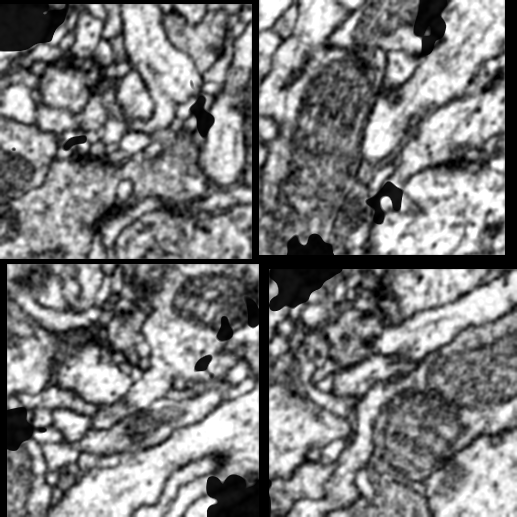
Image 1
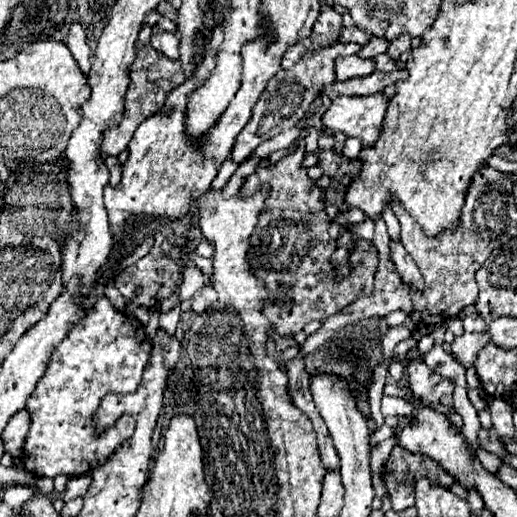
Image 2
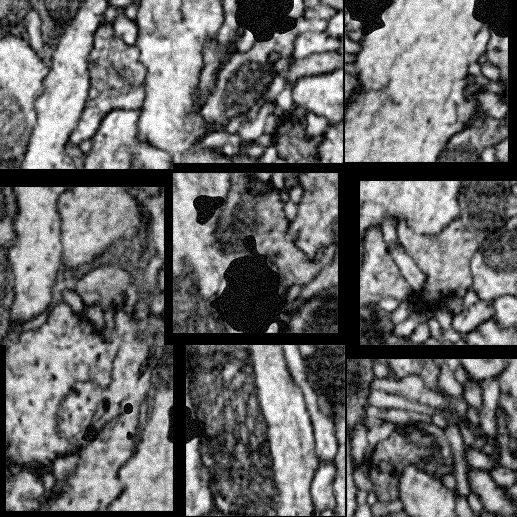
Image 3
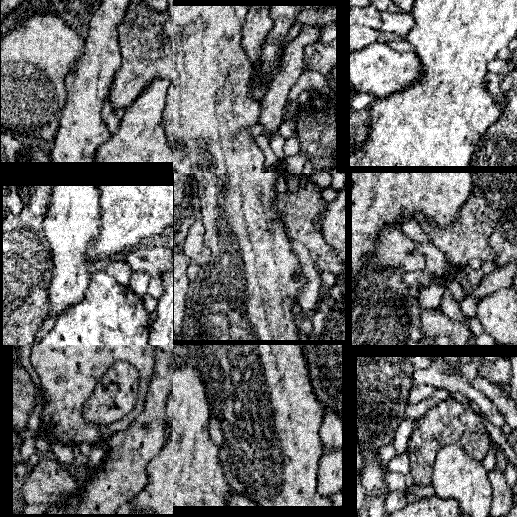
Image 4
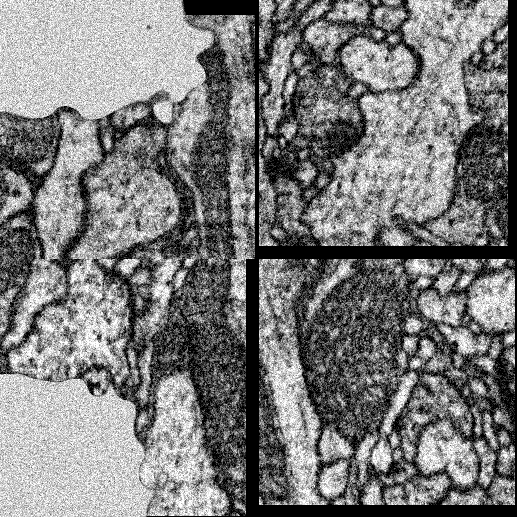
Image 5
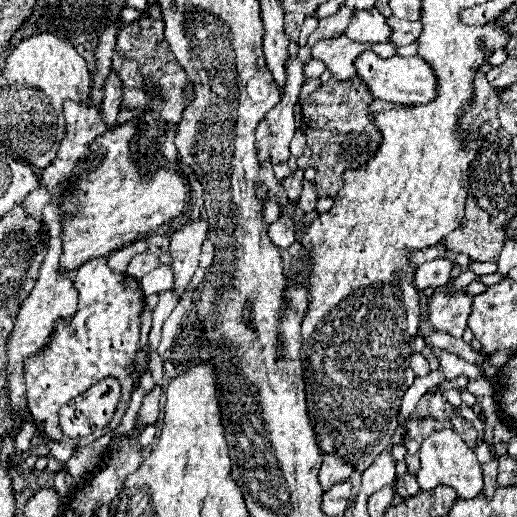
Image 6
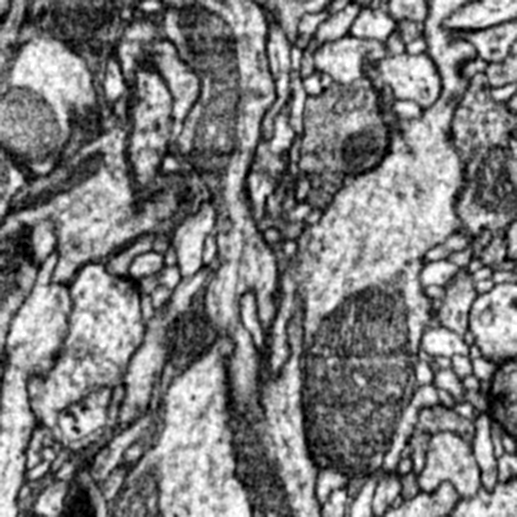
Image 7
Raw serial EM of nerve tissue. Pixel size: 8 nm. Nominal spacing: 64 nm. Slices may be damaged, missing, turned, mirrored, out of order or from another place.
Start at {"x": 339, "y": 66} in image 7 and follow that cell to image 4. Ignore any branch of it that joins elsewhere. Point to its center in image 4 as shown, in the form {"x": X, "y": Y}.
{"x": 322, "y": 57}

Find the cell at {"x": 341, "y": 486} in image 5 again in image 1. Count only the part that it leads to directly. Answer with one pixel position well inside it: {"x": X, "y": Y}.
{"x": 263, "y": 46}

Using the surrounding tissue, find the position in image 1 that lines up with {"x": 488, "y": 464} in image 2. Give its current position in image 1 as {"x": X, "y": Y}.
{"x": 123, "y": 10}

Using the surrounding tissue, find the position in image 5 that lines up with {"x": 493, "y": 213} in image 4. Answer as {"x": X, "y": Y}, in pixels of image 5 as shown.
{"x": 476, "y": 200}

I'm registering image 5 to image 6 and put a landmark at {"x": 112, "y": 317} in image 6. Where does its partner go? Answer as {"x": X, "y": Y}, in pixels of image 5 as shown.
{"x": 99, "y": 315}

